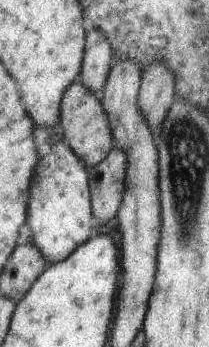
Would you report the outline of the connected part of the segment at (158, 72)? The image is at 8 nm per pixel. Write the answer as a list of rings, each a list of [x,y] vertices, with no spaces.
[[[162,61],[153,62],[142,73],[141,80],[137,107],[156,137],[176,101],[173,73]]]

